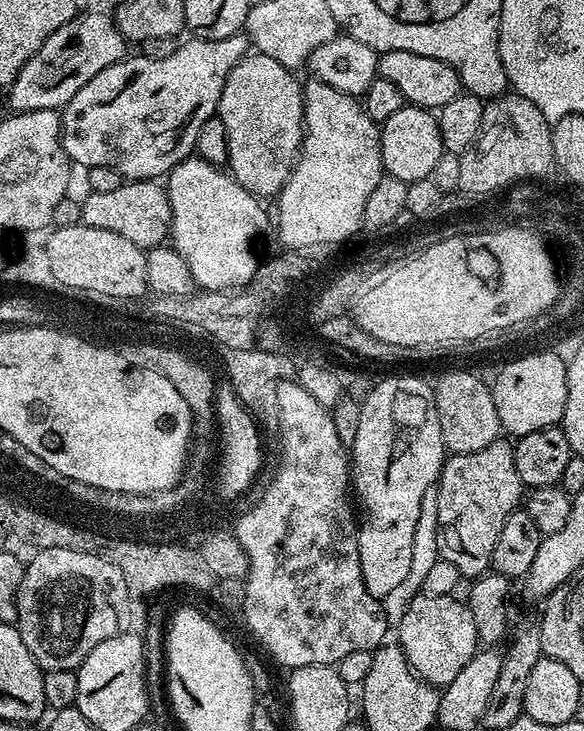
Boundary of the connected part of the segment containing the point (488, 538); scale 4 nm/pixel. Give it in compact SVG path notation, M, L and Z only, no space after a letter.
M497 438L490 446L474 450L470 454L452 454L444 461L440 479L434 489L434 503L438 506L438 550L440 559L458 566L461 577L475 578L489 571L494 554L494 542L502 534L502 525L512 512L521 507L526 489L518 478L514 466L513 445L507 439Z

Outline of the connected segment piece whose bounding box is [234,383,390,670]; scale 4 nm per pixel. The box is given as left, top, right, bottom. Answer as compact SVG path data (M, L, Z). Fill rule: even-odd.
M297 383L295 388L280 388L280 424L284 424L283 463L280 475L275 482L265 483L264 493L256 500L253 508L248 508L236 520L234 535L240 547L245 552L248 565L252 567L251 584L248 586L248 617L252 621L257 635L272 648L272 652L284 660L287 669L301 668L302 666L314 666L315 664L339 664L346 654L354 654L354 650L366 650L373 653L381 644L385 643L390 636L390 625L386 622L384 605L377 597L366 590L366 582L362 582L362 566L358 554L358 520L354 515L353 501L344 494L344 462L350 458L345 446L339 441L338 433L334 428L331 411L323 408L302 386Z

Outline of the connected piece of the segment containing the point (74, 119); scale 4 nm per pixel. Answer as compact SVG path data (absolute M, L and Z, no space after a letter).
M244 34L221 40L188 38L185 44L177 43L166 56L132 54L114 66L106 66L102 74L94 74L94 78L90 78L90 82L86 82L86 86L82 86L82 90L64 105L60 117L61 146L71 163L81 164L84 170L96 166L110 167L125 181L167 177L174 166L195 153L198 130L217 115L224 79L249 52L250 41Z

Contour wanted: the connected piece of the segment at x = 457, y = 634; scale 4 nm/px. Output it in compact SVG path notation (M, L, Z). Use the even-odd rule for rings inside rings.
M415 596L402 614L402 622L395 625L401 650L420 677L427 684L443 686L454 682L454 678L466 662L478 651L478 641L474 630L474 614L470 614L463 599L451 596Z

